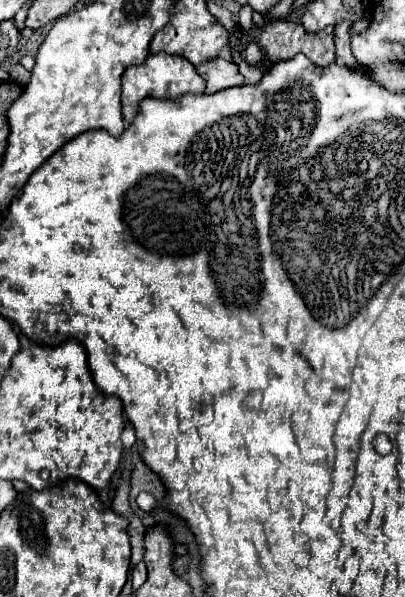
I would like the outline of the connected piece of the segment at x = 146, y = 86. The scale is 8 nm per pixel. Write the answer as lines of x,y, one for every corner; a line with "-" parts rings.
149,54
143,64
129,66
121,76
121,106
123,106
123,118
131,122
137,116
137,104
139,100
153,96
153,98
175,98
181,94
203,94
205,84
203,78
197,74
195,66
185,60
183,56
171,56
171,54

